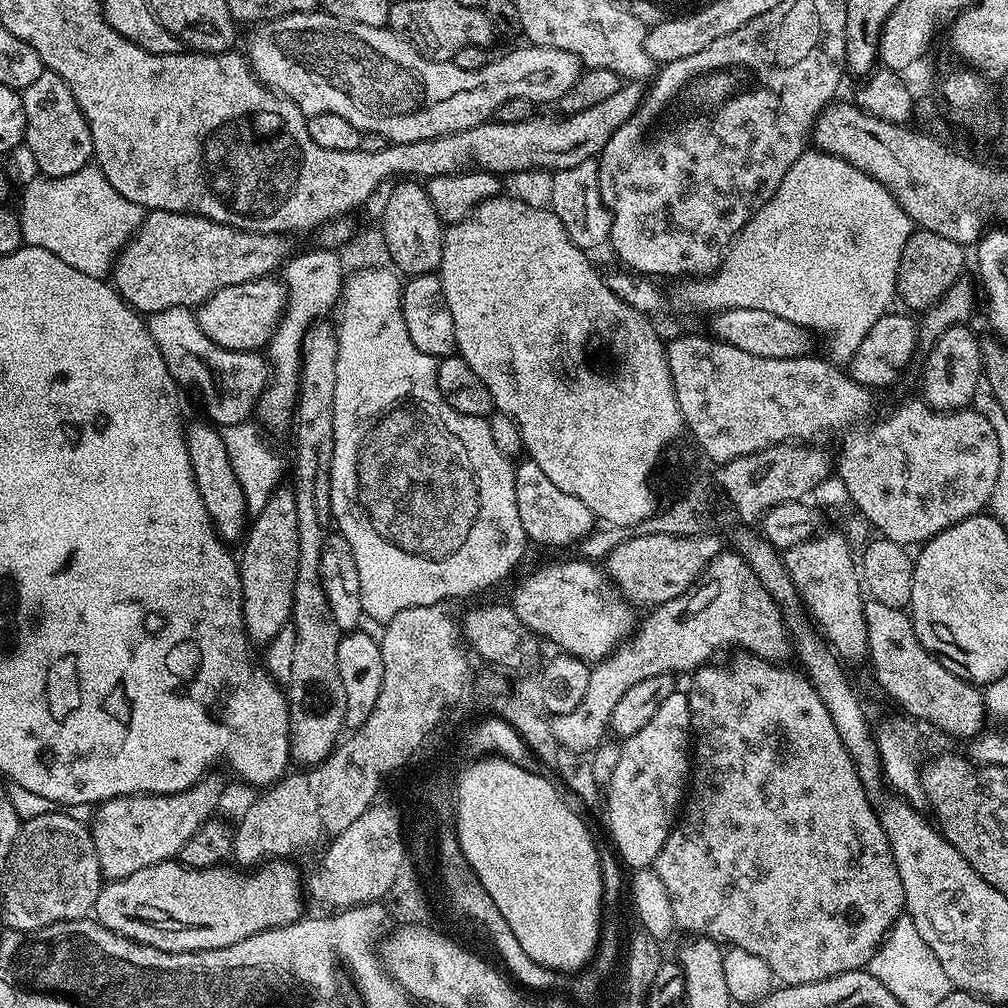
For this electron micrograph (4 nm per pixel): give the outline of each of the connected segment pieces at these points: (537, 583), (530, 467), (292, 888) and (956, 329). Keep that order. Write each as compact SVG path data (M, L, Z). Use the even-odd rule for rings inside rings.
M575 559L564 560L561 564L544 564L541 568L526 573L517 582L510 603L514 614L518 614L521 622L537 637L545 636L550 643L557 644L560 652L569 652L582 661L599 662L632 635L638 616L632 613L635 612L633 605L620 595L601 569L600 572L596 569L599 567L593 561Z
M524 458L521 464L515 465L516 497L518 516L521 519L523 532L531 543L542 546L575 545L591 533L596 526L593 512L584 502L574 498L574 494L566 494L542 474L538 462Z
M272 858L243 876L235 867L188 868L179 859L146 866L101 887L95 919L119 936L167 952L201 952L234 946L242 938L268 928L281 928L301 919L302 876L284 858Z
M967 323L952 324L933 342L925 355L928 357L924 360L922 399L940 412L969 407L976 389L982 384L982 346L968 327Z

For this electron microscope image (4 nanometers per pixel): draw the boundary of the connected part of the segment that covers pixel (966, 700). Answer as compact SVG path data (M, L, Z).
M867 599L863 606L868 636L867 659L872 660L872 672L880 688L896 704L901 704L912 716L921 716L948 736L972 738L985 727L984 693L967 680L946 670L918 642L911 615L903 608L882 606L882 602Z

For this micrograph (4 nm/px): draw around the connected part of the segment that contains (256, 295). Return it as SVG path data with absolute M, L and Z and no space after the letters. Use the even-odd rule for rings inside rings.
M264 276L261 280L242 282L238 286L226 286L218 290L206 303L195 309L198 326L202 326L202 334L210 338L218 346L226 350L238 350L239 352L254 352L263 349L272 339L274 330L280 325L280 319L284 316L284 308L288 304L288 289L279 279L272 276Z

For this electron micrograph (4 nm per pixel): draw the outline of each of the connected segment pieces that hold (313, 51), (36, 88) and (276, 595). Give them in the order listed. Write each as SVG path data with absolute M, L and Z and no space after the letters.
M323 10L295 12L294 14L286 14L277 20L265 20L263 24L253 27L251 32L252 37L248 40L246 55L248 63L252 65L253 72L256 73L256 77L264 85L279 92L281 96L287 96L288 99L293 100L307 117L317 116L318 114L339 114L342 118L346 118L346 122L350 122L352 126L357 128L361 134L377 132L394 144L422 142L430 138L438 138L446 134L470 130L479 124L487 124L495 117L498 106L502 106L502 102L510 102L510 98L526 98L538 106L544 106L544 104L550 103L551 100L552 103L558 102L562 98L562 94L566 94L566 90L570 90L570 86L574 86L574 82L578 82L582 71L580 59L574 54L570 54L566 50L547 48L541 44L528 44L523 46L524 48L516 48L513 52L508 52L505 56L498 57L497 60L496 57L489 59L488 64L482 66L482 70L462 70L462 66L447 60L432 60L429 56L425 56L416 45L409 42L409 40L405 40L399 32L394 32L387 26L383 28L362 26L358 22L346 22L342 18L334 18L330 13Z
M45 70L22 90L22 95L26 114L24 144L39 171L45 176L64 176L88 166L93 159L90 126L78 102L74 102L70 86L58 74Z
M281 486L274 494L270 494L270 502L266 502L266 507L251 517L243 544L244 553L239 553L238 563L242 578L244 626L253 645L266 646L292 620L294 578L298 578L298 502L291 487Z

